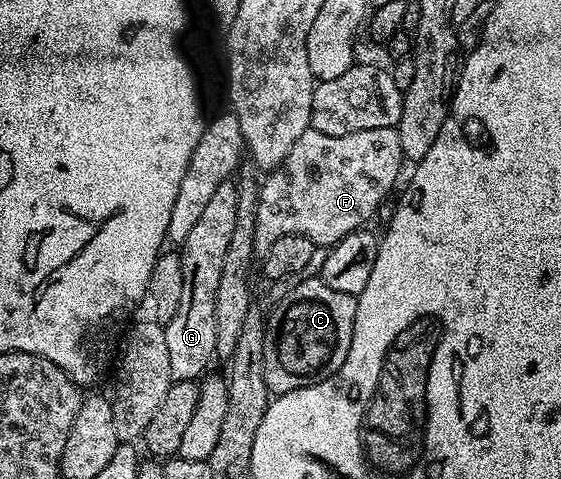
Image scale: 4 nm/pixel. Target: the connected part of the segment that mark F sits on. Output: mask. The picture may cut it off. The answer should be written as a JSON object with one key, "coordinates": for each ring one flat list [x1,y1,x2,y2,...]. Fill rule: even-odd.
{"coordinates":[[396,126,370,128,343,136,327,136,312,128,305,130,303,136,291,144,291,152,287,152,277,169,268,171,266,178,269,179,260,183,255,212,254,255,264,256,279,236,307,236,314,247,328,248,343,240,343,236,362,229,368,223,365,221,380,208,381,201,392,192,401,174,401,165,403,159]]}

